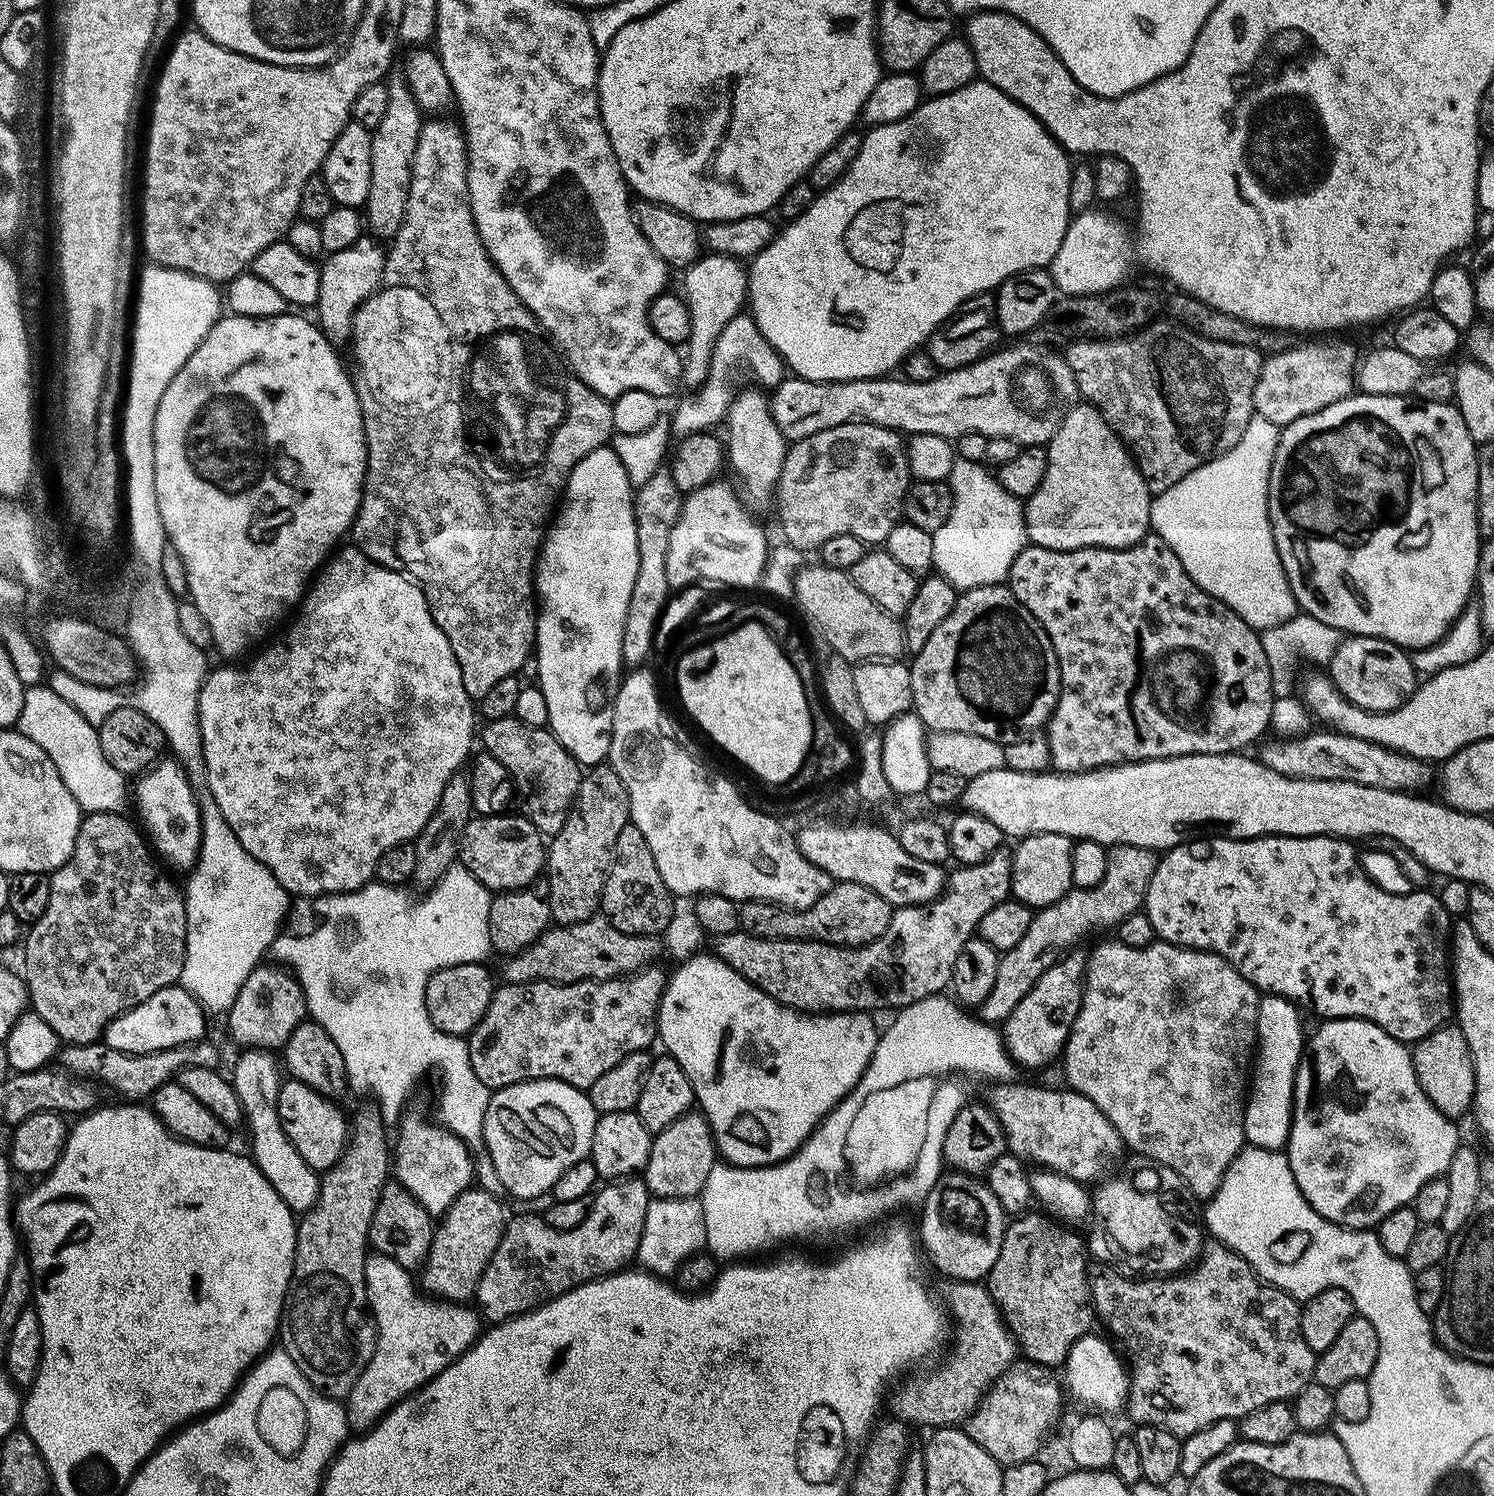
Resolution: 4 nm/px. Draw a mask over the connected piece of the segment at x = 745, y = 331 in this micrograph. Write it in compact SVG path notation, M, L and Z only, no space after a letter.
M738 314L730 324L721 325L721 332L713 341L707 375L697 387L699 389L684 397L677 404L673 416L670 416L670 426L675 435L678 433L678 436L685 436L711 431L714 425L727 417L728 408L738 394L738 384L746 381L751 375L758 381L765 382L769 388L775 388L786 378L786 368L778 368L779 364L772 358L776 351L771 346L763 342L748 344L753 333L749 325L744 326L742 317L743 315Z

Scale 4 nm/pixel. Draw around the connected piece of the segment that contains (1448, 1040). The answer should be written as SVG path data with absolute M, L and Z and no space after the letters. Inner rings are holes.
M1449 1022L1416 1041L1410 1051L1418 1086L1422 1086L1435 1108L1453 1122L1459 1121L1459 1116L1467 1117L1472 1110L1472 1099L1476 1096L1476 1071L1470 1046L1460 1027Z

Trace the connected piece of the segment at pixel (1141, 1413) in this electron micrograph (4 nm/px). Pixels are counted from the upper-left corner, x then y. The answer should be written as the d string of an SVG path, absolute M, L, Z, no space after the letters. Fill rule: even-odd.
M1209 1239L1203 1245L1202 1259L1199 1263L1179 1274L1159 1278L1133 1278L1120 1270L1100 1271L1104 1272L1098 1273L1097 1276L1095 1273L1090 1280L1092 1306L1099 1323L1101 1320L1108 1327L1106 1329L1107 1335L1119 1345L1126 1357L1128 1370L1126 1416L1133 1420L1133 1425L1158 1426L1162 1430L1170 1430L1170 1434L1183 1438L1190 1434L1198 1434L1198 1430L1206 1430L1206 1426L1219 1420L1239 1421L1240 1417L1258 1410L1258 1406L1266 1406L1270 1402L1278 1402L1279 1400L1291 1402L1296 1399L1302 1386L1313 1383L1316 1375L1317 1353L1312 1352L1310 1346L1306 1346L1306 1338L1302 1338L1302 1330L1300 1329L1301 1305L1287 1292L1283 1292L1273 1284L1265 1284L1237 1252L1230 1250L1219 1240Z

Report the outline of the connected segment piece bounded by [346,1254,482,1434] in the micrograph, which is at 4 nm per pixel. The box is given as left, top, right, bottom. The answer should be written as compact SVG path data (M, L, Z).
M379 1254L369 1255L364 1261L364 1277L368 1306L376 1322L376 1349L366 1370L362 1370L358 1382L354 1382L346 1397L348 1427L356 1434L363 1434L373 1428L377 1420L383 1418L394 1405L411 1396L417 1388L423 1388L438 1374L442 1374L446 1365L472 1348L482 1332L481 1317L471 1307L468 1309L468 1306L460 1302L445 1302L422 1294L413 1273L398 1266L398 1262L394 1262L392 1258Z

